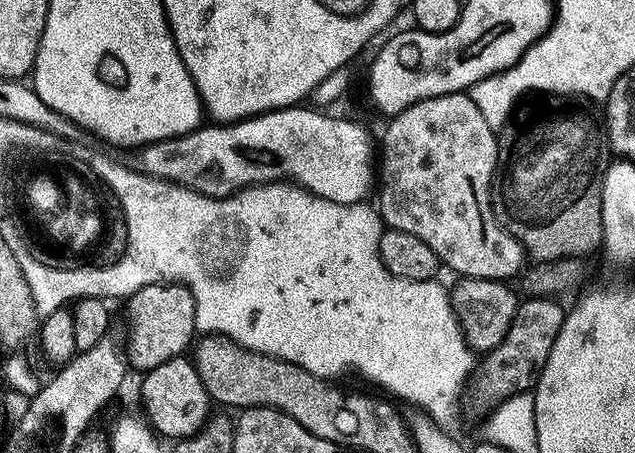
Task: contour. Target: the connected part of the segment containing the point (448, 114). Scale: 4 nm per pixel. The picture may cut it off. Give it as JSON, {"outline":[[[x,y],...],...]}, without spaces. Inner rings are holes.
{"outline":[[[471,93],[427,98],[400,114],[391,115],[389,122],[392,123],[384,130],[384,151],[378,154],[378,211],[385,227],[410,232],[418,236],[422,244],[430,244],[441,263],[449,266],[460,278],[512,280],[516,273],[519,275],[526,263],[522,244],[500,227],[492,211],[492,176],[498,156],[497,131],[486,124]]]}

